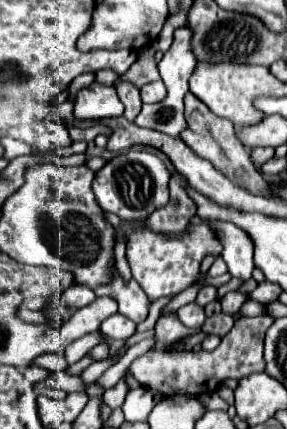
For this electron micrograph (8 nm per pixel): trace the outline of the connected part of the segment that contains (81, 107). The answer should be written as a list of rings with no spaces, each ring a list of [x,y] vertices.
[[[93,83],[77,91],[73,115],[77,119],[119,117],[123,115],[123,103],[119,101],[115,87]]]

